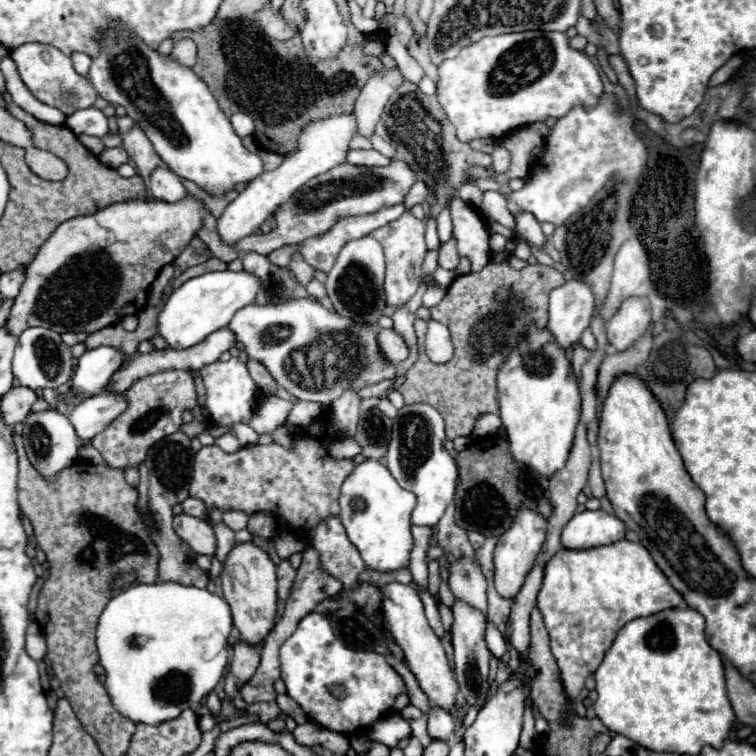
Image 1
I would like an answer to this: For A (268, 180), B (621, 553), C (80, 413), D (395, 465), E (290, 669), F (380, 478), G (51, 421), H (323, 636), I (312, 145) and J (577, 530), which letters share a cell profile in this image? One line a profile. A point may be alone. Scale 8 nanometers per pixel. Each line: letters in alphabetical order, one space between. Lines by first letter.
A I
B
C
D
E H
F
G
J

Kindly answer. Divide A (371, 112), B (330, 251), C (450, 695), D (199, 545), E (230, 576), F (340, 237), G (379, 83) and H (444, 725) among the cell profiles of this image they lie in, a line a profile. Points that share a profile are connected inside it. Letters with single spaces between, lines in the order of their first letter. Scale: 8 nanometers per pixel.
A G
B F
C
D
E
H

